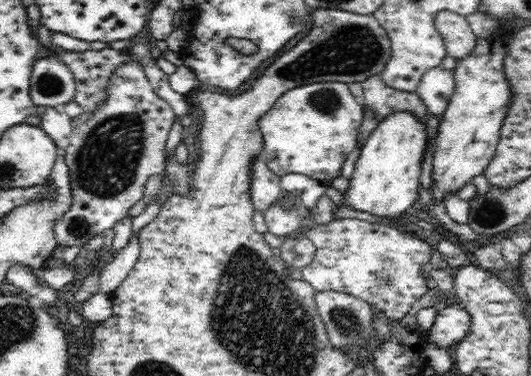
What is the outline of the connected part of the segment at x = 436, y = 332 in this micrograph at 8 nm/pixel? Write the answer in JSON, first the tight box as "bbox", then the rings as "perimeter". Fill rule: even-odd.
{"bbox":[424,304,471,350],"perimeter":[[[451,304],[438,311],[433,327],[428,329],[428,334],[425,335],[424,344],[430,343],[448,350],[455,343],[467,338],[469,330],[471,330],[470,314],[459,304]]]}

